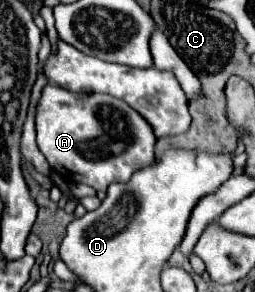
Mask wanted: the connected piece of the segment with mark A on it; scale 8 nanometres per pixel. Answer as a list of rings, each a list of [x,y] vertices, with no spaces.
[[[46,84],[36,110],[36,132],[36,142],[40,146],[40,152],[50,162],[50,168],[58,172],[64,180],[86,182],[94,190],[106,190],[114,182],[128,182],[136,170],[154,162],[156,136],[152,126],[124,100],[110,94],[78,94],[56,84]]]

